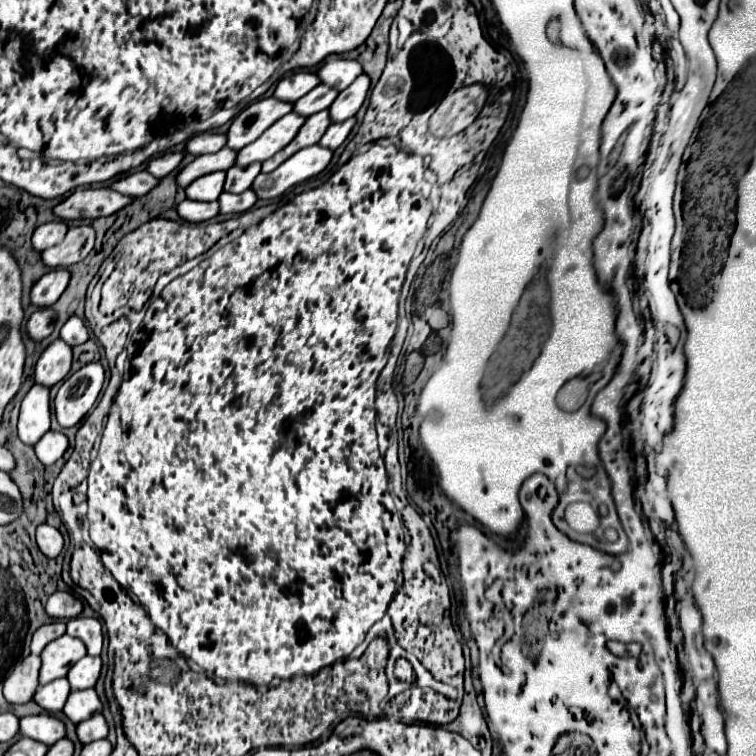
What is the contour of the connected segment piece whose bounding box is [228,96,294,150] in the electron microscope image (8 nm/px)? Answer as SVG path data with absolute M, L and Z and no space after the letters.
M274 96L254 100L232 120L228 130L228 146L242 150L260 134L264 134L264 130L268 130L276 120L292 112L292 108L292 102L282 102Z

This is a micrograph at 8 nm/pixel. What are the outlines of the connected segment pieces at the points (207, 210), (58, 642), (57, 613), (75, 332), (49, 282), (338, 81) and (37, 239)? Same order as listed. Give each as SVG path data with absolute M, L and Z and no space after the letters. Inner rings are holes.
M184 200L178 204L178 214L180 218L184 218L186 222L206 222L214 216L218 216L220 206L218 202L192 202L192 200Z
M68 634L56 638L42 650L42 668L40 668L40 684L48 684L56 678L68 674L70 666L76 664L86 654L86 646Z
M56 591L48 598L46 612L48 616L58 618L58 620L72 620L80 616L82 602L71 591Z
M72 316L72 318L62 326L60 338L62 338L68 346L80 346L80 344L84 344L90 336L88 336L86 324L84 324L80 318Z
M58 268L58 270L52 270L48 274L44 274L32 288L30 292L30 298L36 306L40 308L48 308L52 306L60 296L62 292L66 290L70 282L70 272L66 268Z
M332 58L326 60L322 64L322 68L318 70L318 76L324 84L328 84L330 88L336 88L338 92L342 92L344 88L348 88L356 76L362 74L362 66L358 60L348 60L348 58Z
M48 222L48 224L42 224L34 230L34 236L32 236L32 244L38 252L50 248L50 246L56 246L58 242L62 242L62 238L66 236L66 222Z

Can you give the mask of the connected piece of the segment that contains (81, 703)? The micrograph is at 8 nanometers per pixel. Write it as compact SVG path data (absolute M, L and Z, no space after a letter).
M90 688L88 692L70 692L68 702L64 706L64 714L74 722L80 724L82 720L90 718L96 712L102 712L102 702L96 694L94 688Z

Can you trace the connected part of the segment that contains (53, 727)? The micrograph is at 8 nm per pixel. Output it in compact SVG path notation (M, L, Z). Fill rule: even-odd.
M44 712L44 714L22 718L20 720L20 734L26 738L32 738L32 740L38 740L46 746L52 746L60 738L66 736L66 726L56 716Z

